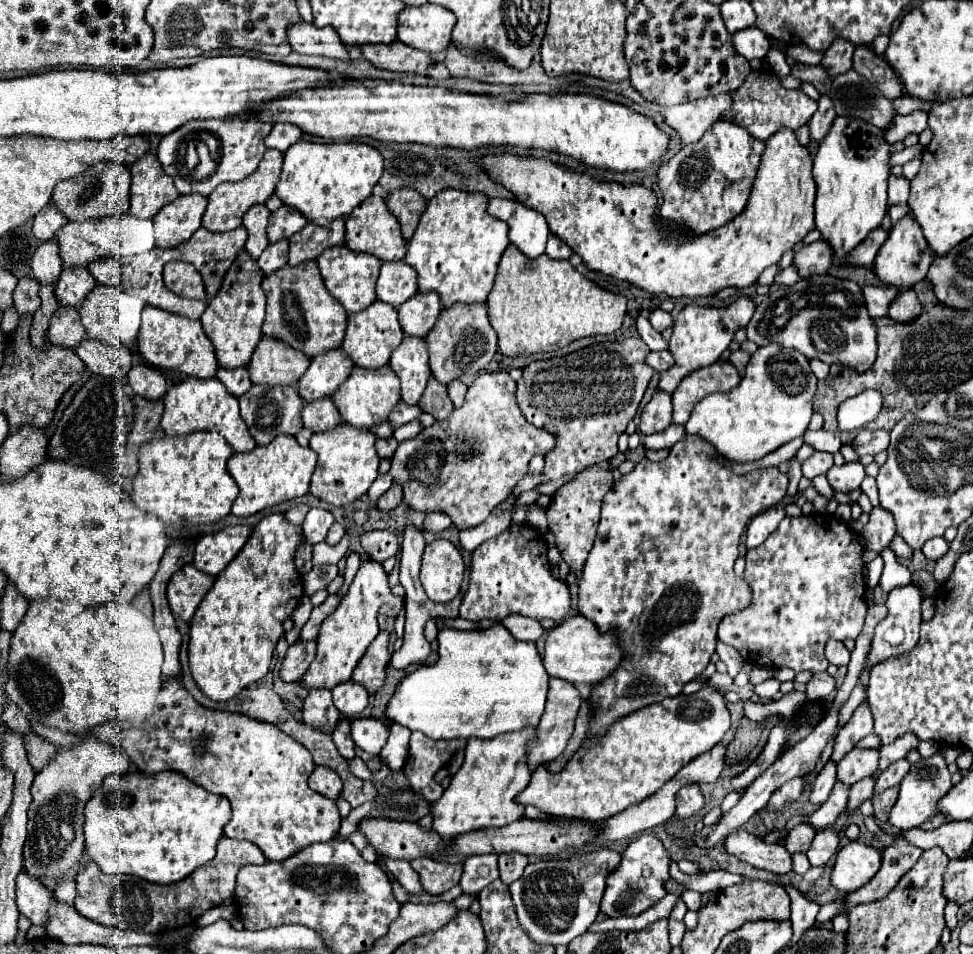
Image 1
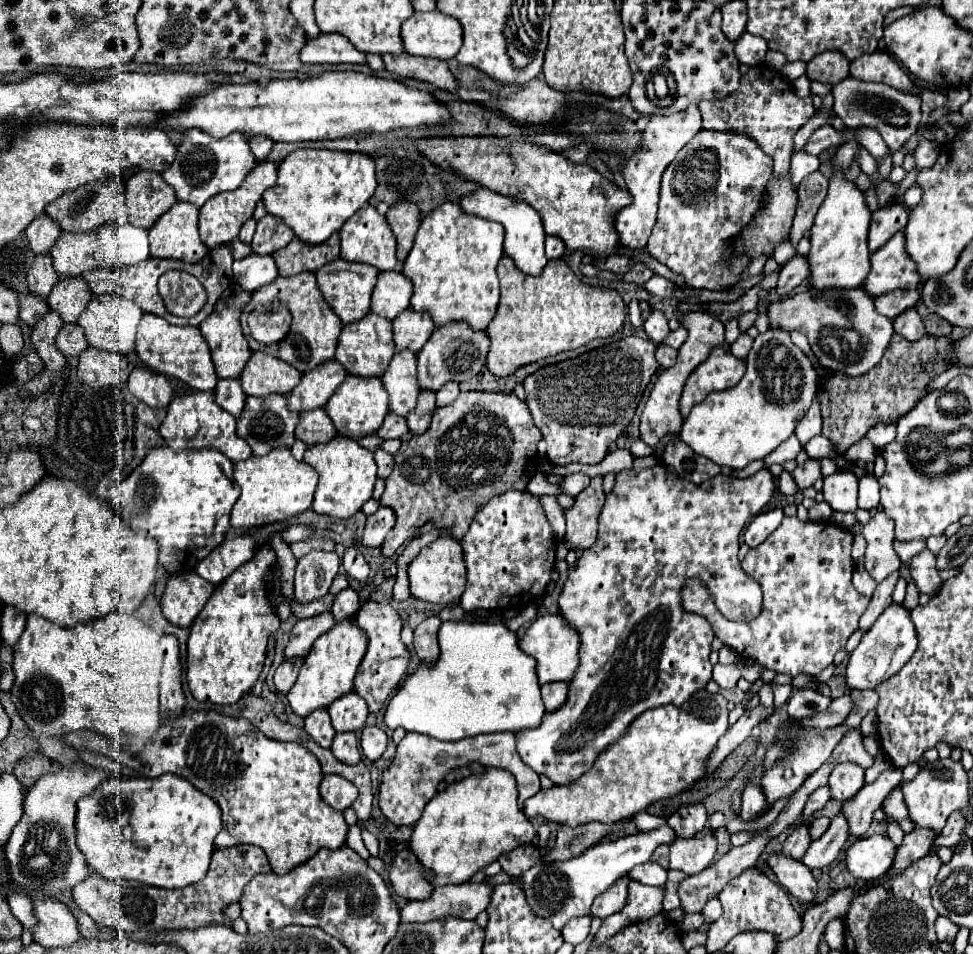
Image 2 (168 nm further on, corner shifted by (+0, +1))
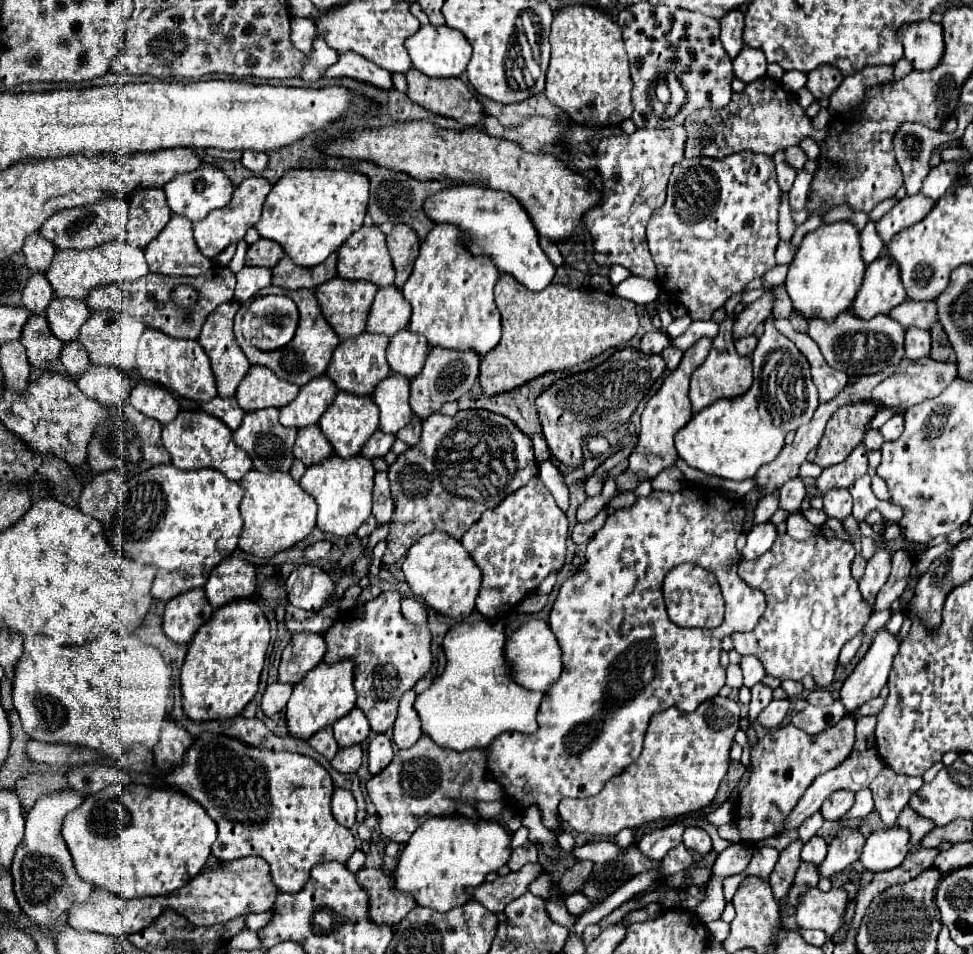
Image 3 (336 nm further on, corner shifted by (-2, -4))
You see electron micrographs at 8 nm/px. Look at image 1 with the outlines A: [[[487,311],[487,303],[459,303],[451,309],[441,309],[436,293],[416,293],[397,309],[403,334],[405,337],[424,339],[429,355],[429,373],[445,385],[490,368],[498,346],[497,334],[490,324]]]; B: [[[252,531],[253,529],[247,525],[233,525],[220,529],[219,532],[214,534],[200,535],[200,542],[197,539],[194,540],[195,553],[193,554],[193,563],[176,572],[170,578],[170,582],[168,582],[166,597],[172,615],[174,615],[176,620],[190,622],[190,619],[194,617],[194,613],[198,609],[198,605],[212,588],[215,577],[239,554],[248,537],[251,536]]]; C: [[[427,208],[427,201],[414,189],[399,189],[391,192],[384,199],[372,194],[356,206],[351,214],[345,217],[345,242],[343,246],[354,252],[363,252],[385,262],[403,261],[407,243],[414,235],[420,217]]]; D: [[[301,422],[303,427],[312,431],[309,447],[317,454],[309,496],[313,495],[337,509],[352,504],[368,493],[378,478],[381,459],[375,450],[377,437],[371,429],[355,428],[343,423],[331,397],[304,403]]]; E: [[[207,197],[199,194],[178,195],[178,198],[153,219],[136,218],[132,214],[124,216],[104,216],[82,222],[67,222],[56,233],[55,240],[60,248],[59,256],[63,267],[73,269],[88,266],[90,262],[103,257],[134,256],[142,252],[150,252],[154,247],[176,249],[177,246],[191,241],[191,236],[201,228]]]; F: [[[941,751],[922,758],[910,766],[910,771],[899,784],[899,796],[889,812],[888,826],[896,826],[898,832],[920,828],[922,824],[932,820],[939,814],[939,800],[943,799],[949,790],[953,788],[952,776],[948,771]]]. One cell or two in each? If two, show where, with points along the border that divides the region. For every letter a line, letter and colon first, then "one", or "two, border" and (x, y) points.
A: two, border (441, 309), (433, 324), (425, 338)
B: two, border (192, 565), (203, 571), (214, 577)
C: two, border (386, 199), (385, 206), (397, 219), (401, 237), (407, 242)
D: two, border (342, 423), (340, 422), (332, 429), (312, 433)
E: two, border (153, 219), (154, 233), (155, 246)
F: one

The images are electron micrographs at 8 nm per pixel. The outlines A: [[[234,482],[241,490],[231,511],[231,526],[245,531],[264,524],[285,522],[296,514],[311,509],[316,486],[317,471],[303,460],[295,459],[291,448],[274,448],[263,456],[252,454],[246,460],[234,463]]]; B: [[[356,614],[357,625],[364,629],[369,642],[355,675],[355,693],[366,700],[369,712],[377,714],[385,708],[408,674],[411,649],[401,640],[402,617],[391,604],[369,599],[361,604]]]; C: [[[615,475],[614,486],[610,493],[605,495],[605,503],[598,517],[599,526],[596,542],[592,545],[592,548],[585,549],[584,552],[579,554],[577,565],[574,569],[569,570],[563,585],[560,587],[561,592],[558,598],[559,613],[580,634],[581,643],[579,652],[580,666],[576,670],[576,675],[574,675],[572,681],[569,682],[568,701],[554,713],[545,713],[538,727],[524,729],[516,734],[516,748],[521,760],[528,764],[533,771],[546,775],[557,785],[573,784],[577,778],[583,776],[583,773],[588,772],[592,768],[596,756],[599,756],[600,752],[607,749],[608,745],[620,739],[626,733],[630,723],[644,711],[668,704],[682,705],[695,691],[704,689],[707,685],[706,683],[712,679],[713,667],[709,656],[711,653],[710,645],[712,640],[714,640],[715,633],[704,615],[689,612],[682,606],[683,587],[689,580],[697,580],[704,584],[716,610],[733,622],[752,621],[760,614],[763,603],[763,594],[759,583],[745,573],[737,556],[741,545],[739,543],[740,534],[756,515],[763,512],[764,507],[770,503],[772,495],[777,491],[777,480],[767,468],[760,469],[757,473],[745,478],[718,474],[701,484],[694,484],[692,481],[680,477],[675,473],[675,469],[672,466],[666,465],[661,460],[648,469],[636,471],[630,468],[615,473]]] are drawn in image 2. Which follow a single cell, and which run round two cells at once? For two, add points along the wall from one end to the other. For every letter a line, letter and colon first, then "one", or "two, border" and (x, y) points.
A: one
B: one
C: one

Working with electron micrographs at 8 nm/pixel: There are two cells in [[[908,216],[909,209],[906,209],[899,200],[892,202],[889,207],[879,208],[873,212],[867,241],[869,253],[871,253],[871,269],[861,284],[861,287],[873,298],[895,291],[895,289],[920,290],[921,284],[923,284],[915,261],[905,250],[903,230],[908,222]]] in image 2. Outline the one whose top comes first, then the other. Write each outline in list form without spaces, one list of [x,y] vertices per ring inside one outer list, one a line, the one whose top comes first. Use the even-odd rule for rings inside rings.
[[[899,200],[892,205],[876,209],[872,215],[868,236],[869,253],[874,253],[889,241],[894,234],[904,230],[908,222],[909,209]]]
[[[903,230],[894,234],[880,249],[870,254],[871,269],[863,287],[873,298],[895,289],[920,290],[920,273],[917,265],[905,250],[905,233]]]

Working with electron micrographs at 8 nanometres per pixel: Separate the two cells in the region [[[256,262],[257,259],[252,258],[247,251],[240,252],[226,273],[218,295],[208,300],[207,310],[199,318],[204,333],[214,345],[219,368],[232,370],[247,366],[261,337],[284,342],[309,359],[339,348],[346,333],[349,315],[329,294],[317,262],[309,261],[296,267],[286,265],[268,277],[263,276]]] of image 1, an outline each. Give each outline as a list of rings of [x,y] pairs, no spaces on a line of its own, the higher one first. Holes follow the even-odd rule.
[[[247,251],[240,252],[226,273],[223,286],[218,295],[209,299],[207,310],[201,316],[200,323],[216,353],[219,368],[235,369],[247,366],[252,353],[261,340],[261,326],[267,304],[261,284],[263,274]]]
[[[309,261],[296,267],[286,265],[263,278],[261,287],[267,301],[261,337],[284,342],[309,359],[342,345],[349,315],[329,294],[317,262]]]

